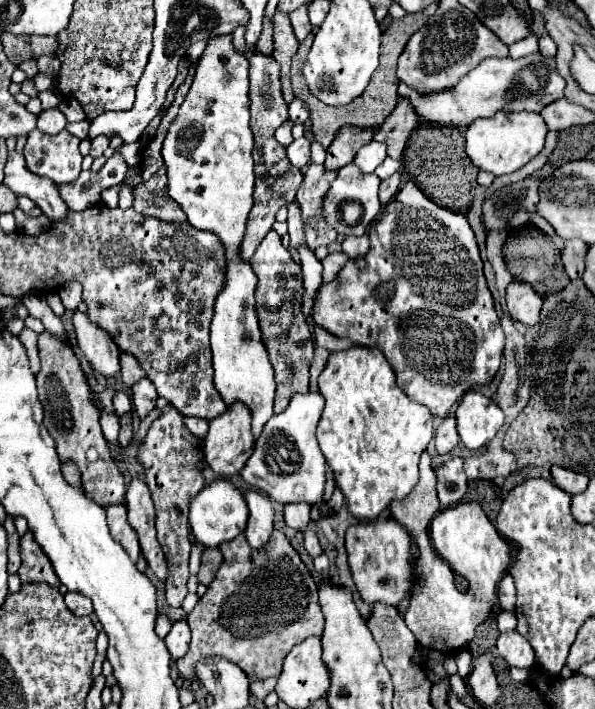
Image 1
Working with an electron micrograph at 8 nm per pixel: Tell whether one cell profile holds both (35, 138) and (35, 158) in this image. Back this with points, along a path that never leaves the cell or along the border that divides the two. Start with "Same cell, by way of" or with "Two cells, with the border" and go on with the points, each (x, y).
Same cell, by way of (36, 149)

